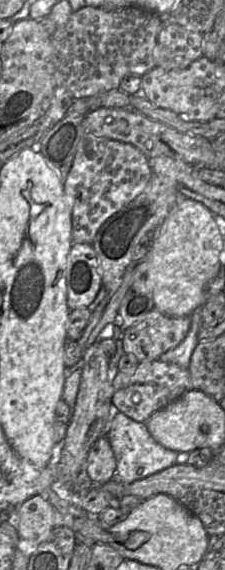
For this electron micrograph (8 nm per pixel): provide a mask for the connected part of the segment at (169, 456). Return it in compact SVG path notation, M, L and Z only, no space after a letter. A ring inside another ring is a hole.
M118 412L110 423L108 440L116 458L115 477L125 483L131 483L176 464L182 455L157 442L144 422L135 421L122 412Z

